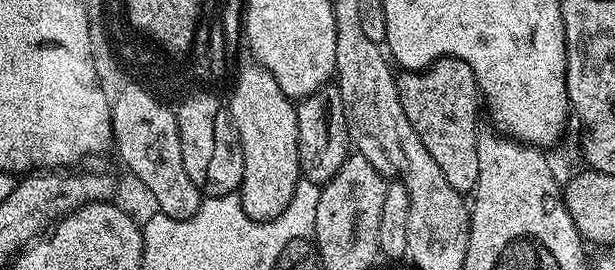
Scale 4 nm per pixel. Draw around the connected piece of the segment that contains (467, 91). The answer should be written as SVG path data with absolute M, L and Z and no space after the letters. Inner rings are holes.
M437 58L425 70L401 73L396 87L406 120L414 124L418 140L422 140L426 152L434 156L434 164L438 164L442 176L446 176L446 184L462 195L471 195L478 184L476 112L482 108L482 95L470 64L461 58Z

